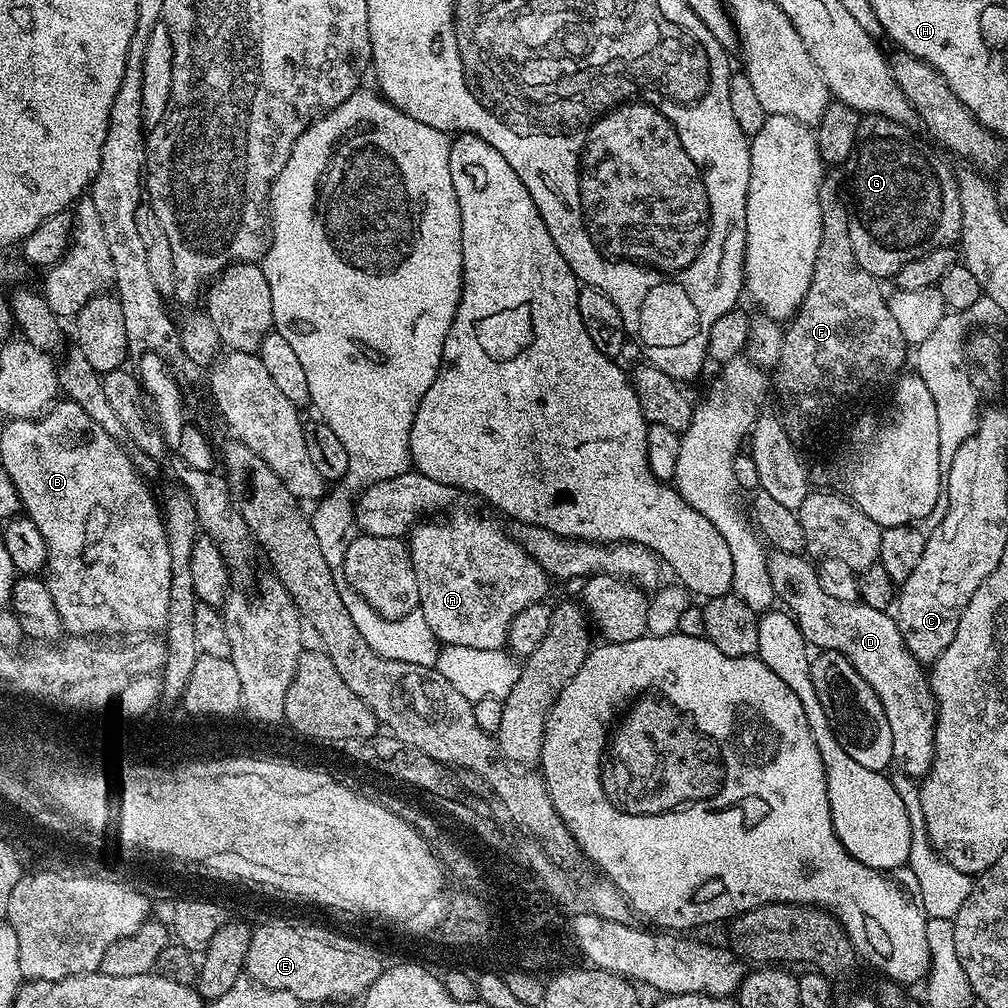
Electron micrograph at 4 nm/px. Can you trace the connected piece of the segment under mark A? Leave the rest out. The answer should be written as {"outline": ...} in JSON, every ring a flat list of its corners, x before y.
{"outline":[[460,514,450,517,449,520,440,520,437,524,424,523,428,522,417,523,410,533,410,539,407,541,408,553,414,566,414,578,418,578,418,598,420,599,418,611,422,614,422,618,426,618,426,622,430,625,430,630,436,635,436,639,441,645,471,646,474,650,503,649,508,640,508,630,516,615,522,610,526,610,526,606,541,603,547,597,544,595,548,592,549,575,544,572,542,566,538,564,534,557,511,539,509,533,503,527,500,529,494,521,487,520,484,516]]}

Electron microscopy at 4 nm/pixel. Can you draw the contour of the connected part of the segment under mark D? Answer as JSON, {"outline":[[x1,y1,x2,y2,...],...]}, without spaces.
{"outline":[[804,559,804,588,800,588,800,612,790,613,802,630,806,643,816,650,837,652,842,654,870,682,870,690,878,694,878,702,882,702,882,710,886,710,886,722,890,722,890,734,894,742,892,755,895,767,903,775,913,778,927,776,932,765,934,754,934,730,936,729,936,698,932,694,932,685,920,661,914,659,910,650,906,650,906,642,898,630,895,617,888,612,876,610,874,607,850,601,838,601,826,593,820,584,817,567]]}

